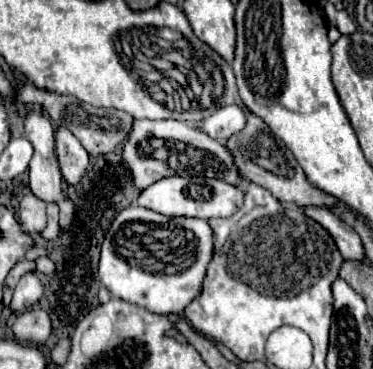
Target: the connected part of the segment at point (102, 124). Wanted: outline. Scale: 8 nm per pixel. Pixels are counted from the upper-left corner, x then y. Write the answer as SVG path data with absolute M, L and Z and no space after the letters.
M25 84L23 90L19 92L17 100L27 102L27 104L41 104L43 110L47 110L47 114L51 116L55 126L63 126L67 128L81 144L83 148L91 154L91 156L105 156L109 152L113 152L117 146L121 146L133 126L133 116L115 108L95 108L87 102L77 100L75 96L61 96L55 92L47 92L47 90L39 90L31 84Z

